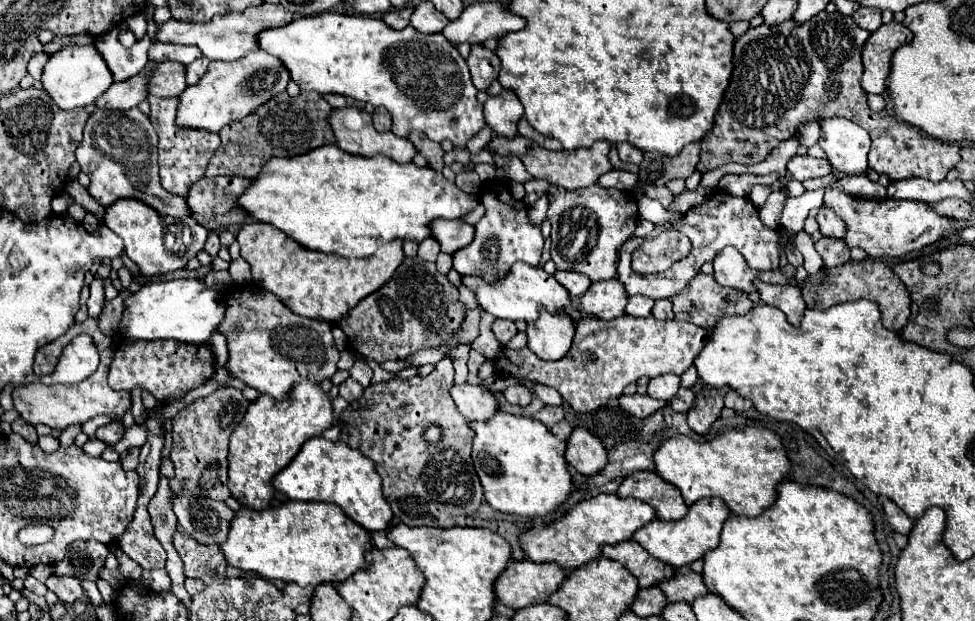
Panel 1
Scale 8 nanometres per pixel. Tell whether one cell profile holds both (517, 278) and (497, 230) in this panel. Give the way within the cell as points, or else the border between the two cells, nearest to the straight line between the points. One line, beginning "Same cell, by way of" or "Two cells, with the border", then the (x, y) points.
Two cells, with the border (463, 277), (474, 276), (485, 282), (493, 283), (505, 278), (511, 271), (513, 264), (517, 262), (524, 262), (538, 267)

